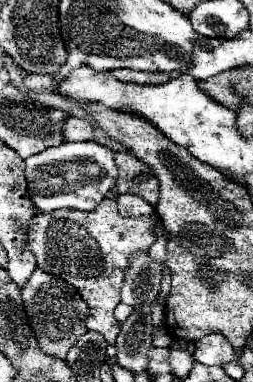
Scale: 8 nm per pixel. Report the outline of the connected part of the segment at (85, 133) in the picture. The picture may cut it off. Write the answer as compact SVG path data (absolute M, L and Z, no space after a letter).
M72 117L64 123L62 139L68 143L72 143L72 141L94 141L94 129L88 121Z

